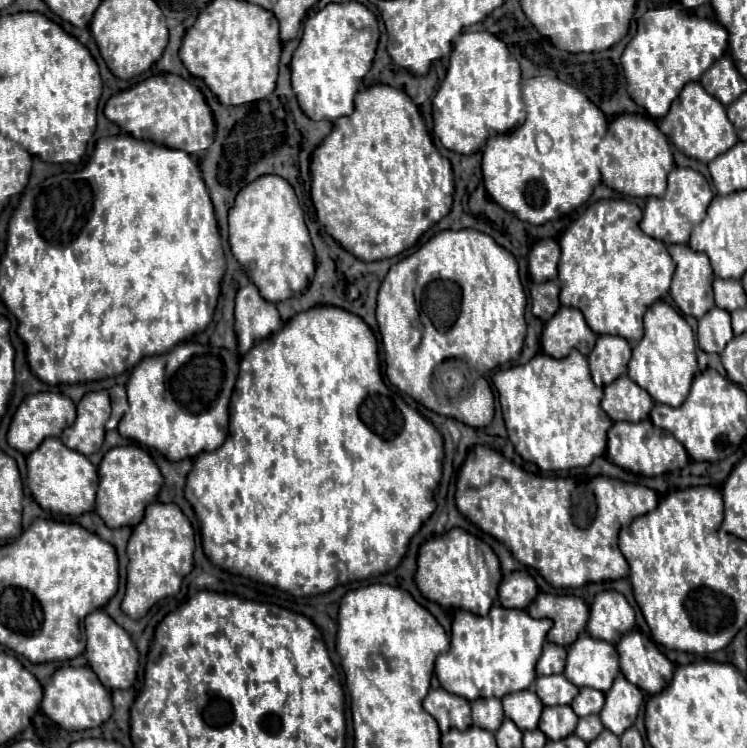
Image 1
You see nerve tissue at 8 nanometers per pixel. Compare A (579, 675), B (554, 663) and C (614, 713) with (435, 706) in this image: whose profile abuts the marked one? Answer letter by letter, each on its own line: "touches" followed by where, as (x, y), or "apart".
A: apart
B: apart
C: apart

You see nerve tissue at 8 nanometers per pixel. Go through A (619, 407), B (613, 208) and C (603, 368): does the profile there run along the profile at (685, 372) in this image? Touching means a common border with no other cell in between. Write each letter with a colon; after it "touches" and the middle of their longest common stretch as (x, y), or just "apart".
A: touches (642, 387)
B: touches (643, 322)
C: touches (629, 361)

